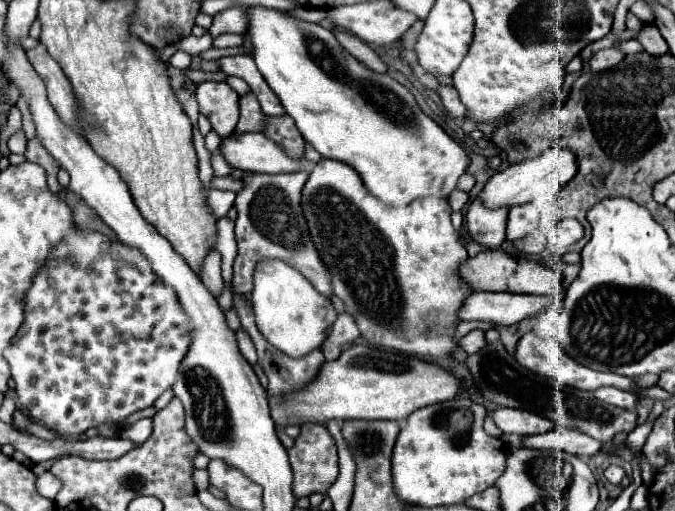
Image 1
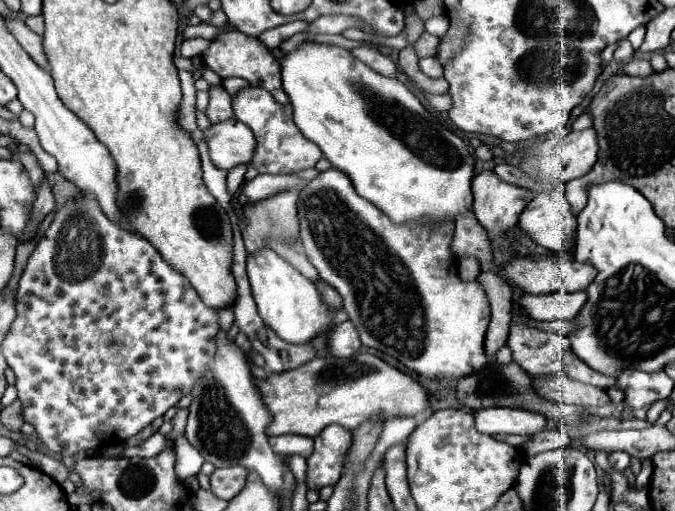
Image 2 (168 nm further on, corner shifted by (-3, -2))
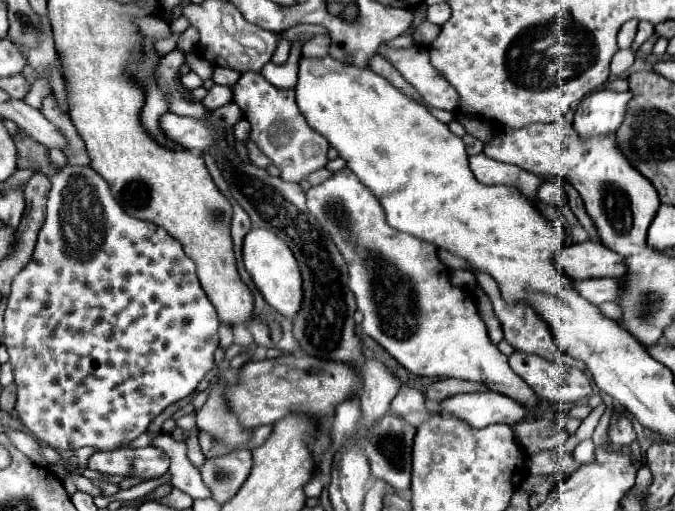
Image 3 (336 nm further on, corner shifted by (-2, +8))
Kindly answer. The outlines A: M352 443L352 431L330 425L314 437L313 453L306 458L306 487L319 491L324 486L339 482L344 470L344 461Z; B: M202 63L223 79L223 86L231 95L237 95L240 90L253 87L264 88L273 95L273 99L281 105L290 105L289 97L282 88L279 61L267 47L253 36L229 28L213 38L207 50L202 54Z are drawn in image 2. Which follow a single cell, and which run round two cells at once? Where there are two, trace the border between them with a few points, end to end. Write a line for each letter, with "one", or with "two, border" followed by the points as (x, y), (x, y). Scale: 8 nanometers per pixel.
A: one
B: two, border (223, 79), (231, 76), (242, 77), (252, 85)

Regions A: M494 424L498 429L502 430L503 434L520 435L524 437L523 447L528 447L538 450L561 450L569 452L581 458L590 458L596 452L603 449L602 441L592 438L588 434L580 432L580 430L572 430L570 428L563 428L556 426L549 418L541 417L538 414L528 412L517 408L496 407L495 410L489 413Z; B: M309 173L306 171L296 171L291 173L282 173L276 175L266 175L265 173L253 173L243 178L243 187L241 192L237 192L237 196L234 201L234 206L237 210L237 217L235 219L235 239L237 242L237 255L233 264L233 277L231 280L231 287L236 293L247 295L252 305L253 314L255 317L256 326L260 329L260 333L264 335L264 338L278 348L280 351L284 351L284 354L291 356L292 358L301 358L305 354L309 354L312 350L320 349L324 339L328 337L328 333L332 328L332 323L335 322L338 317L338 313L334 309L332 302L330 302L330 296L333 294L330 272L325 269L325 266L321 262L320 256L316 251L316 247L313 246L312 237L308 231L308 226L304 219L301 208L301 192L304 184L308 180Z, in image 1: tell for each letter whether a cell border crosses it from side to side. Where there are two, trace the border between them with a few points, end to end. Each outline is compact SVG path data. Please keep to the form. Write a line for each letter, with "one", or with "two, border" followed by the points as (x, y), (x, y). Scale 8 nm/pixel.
A: two, border (556, 426), (542, 433), (524, 437)
B: two, border (249, 295), (255, 265), (263, 257), (271, 257), (295, 267), (321, 293), (329, 297)

